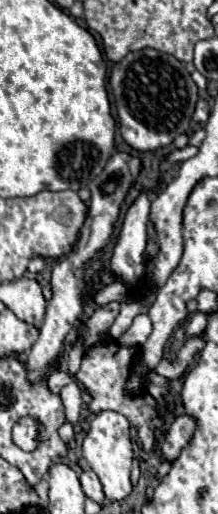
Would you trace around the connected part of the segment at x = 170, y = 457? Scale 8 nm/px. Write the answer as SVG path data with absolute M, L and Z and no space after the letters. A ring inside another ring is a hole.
M177 415L167 437L165 437L165 443L161 447L163 455L167 461L175 461L181 453L181 449L189 443L189 439L193 437L193 431L195 431L195 419L189 417L189 415Z

